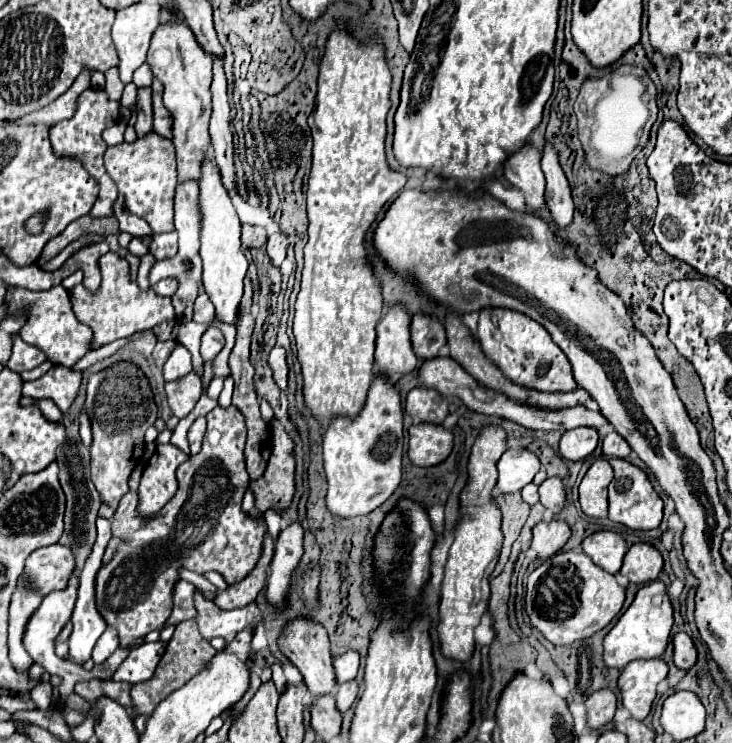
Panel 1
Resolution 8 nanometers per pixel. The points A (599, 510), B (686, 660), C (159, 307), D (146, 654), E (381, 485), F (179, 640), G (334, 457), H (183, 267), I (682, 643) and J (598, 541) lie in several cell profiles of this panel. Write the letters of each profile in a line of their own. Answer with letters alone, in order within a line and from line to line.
A
B I
C
D
E G
F
H
J

